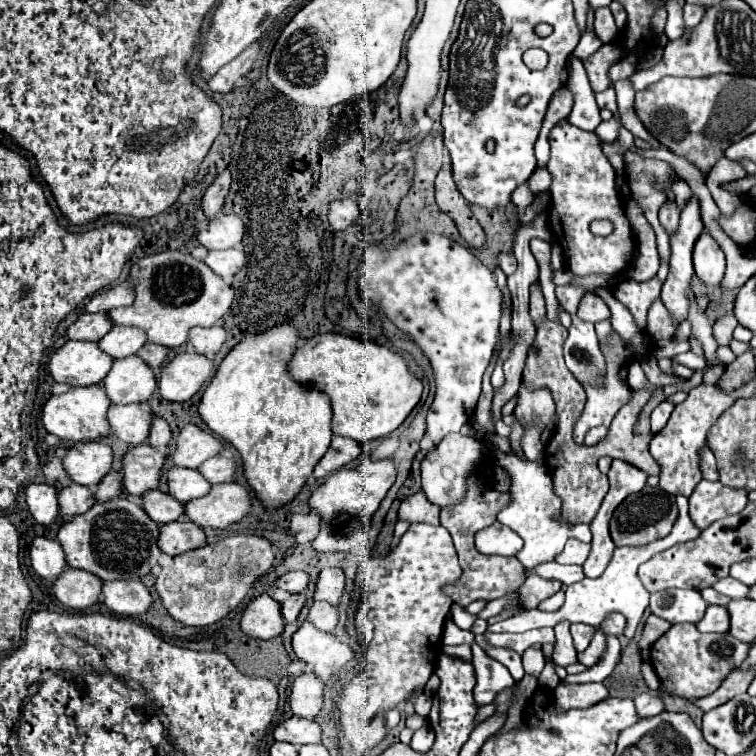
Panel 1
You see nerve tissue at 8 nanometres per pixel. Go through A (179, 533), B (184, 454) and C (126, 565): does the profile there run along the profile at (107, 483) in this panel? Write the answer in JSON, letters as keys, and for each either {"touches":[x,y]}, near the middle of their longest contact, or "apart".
{"A":"apart","B":"apart","C":{"touches":[108,500]}}

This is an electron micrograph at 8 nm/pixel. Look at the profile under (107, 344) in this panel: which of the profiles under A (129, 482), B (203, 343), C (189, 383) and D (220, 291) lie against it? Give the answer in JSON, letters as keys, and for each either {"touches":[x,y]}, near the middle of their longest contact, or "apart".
{"A":"apart","B":"apart","C":"apart","D":{"touches":[135,327]}}

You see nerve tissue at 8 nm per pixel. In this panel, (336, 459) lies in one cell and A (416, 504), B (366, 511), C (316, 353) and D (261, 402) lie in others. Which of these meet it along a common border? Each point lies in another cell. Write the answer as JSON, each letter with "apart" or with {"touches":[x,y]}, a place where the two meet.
{"A":"apart","B":{"touches":[331,473]},"C":{"touches":[350,438]},"D":{"touches":[323,454]}}

